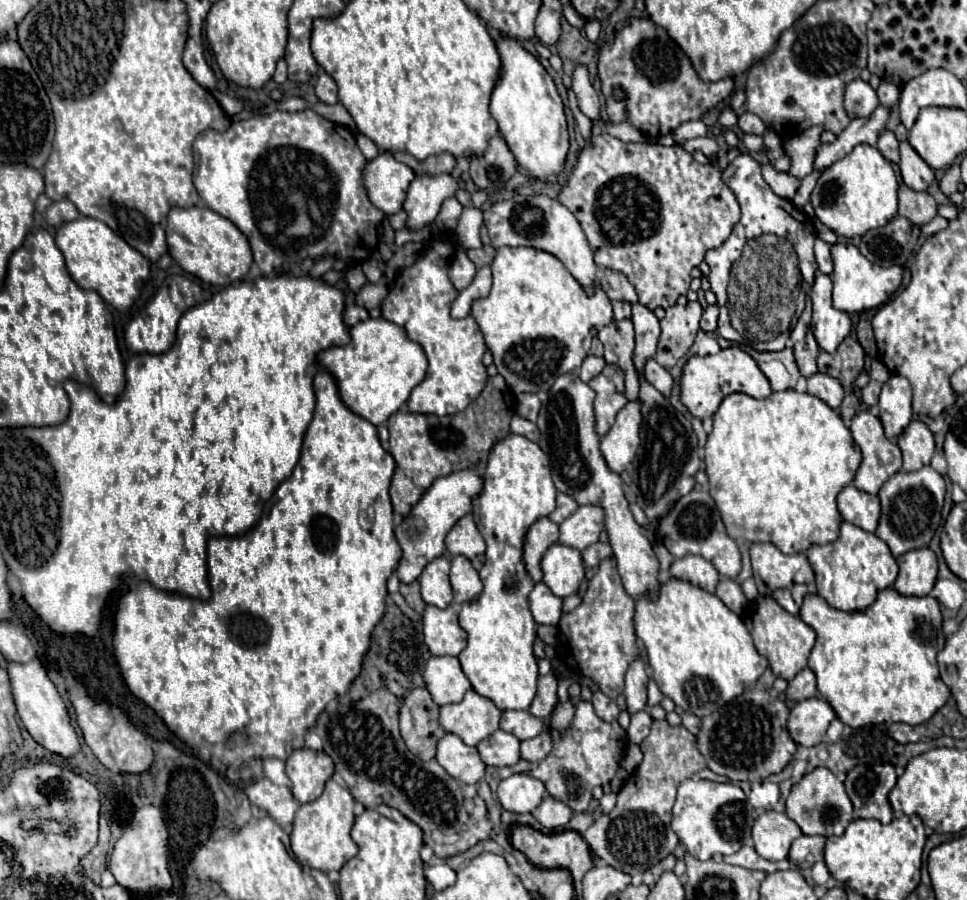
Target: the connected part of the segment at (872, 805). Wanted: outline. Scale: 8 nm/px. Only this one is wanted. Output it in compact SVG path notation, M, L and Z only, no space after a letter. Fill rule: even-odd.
M856 765L848 773L844 785L854 805L856 819L878 819L880 823L892 821L888 793L896 785L894 765Z

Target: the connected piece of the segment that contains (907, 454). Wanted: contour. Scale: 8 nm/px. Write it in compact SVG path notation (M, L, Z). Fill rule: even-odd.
M912 421L898 439L902 451L902 471L918 471L930 465L934 453L934 437L922 421Z

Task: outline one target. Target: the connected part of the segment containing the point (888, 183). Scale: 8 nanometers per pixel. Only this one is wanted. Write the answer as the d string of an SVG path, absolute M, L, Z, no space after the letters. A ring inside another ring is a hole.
M856 145L850 155L824 169L818 179L810 203L816 217L832 229L836 235L854 237L864 235L870 229L884 227L898 211L898 181L892 171L892 163L872 145Z

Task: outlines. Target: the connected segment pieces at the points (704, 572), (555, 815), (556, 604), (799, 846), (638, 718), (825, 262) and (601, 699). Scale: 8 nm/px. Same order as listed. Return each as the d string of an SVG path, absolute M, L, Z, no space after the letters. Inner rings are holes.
M686 555L682 559L676 559L670 567L670 573L672 573L672 577L690 581L692 585L696 585L708 593L714 593L718 579L720 579L716 567L698 555Z
M544 797L542 803L532 811L532 815L536 817L536 821L538 821L544 829L554 831L556 827L560 829L560 827L564 827L564 825L570 821L572 811L570 811L564 803L560 803L558 799L554 799L554 797Z
M536 583L528 595L530 613L536 625L558 625L562 615L562 599L552 595L544 583Z
M802 835L798 837L788 853L788 861L800 869L810 869L814 863L824 861L824 837L820 835Z
M638 711L634 715L630 715L630 727L628 727L628 739L636 745L642 743L642 739L650 733L650 725L652 725L652 717L646 711Z
M816 239L814 251L816 251L816 263L818 263L818 269L820 269L822 273L830 275L830 273L832 273L832 267L834 267L832 257L830 257L830 245L828 245L826 241L822 241L822 239Z
M596 691L596 693L594 693L592 705L594 705L594 711L596 711L596 715L598 715L600 719L604 719L604 721L614 721L614 719L618 719L620 709L618 709L616 701L610 699L610 697L606 697L602 691Z

